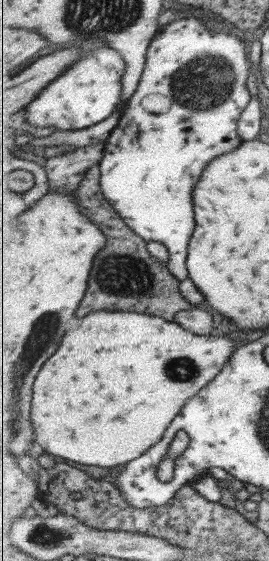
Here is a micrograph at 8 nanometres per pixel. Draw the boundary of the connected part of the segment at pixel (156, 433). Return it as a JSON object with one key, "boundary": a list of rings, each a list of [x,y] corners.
{"boundary":[[[138,311],[90,313],[80,327],[66,333],[56,357],[44,365],[36,379],[32,423],[39,450],[44,447],[58,457],[96,467],[118,467],[138,459],[163,439],[186,401],[223,371],[241,336],[196,335],[176,321]]]}

